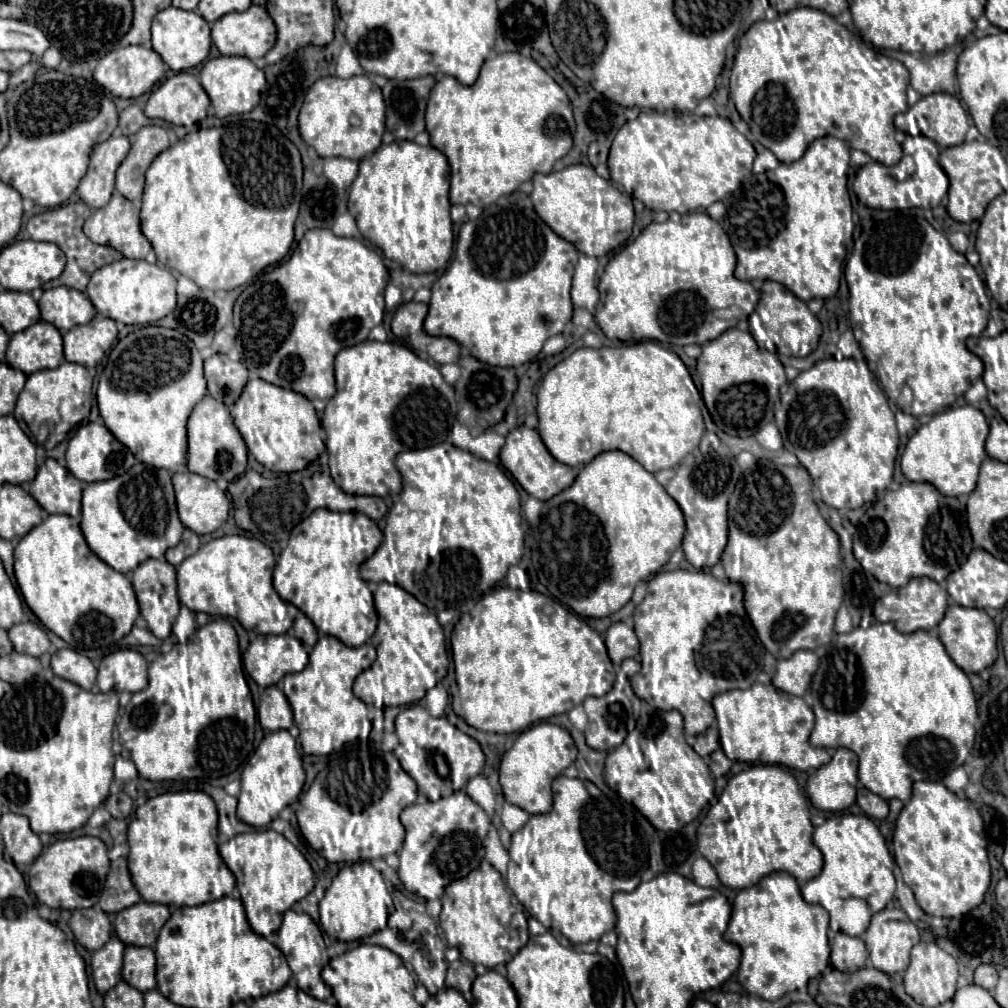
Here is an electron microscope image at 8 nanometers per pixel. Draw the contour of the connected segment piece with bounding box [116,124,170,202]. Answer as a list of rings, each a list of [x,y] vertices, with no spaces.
[[[150,124],[150,126],[140,128],[134,136],[128,156],[116,170],[116,190],[124,198],[138,202],[142,198],[144,174],[150,162],[168,146],[170,146],[168,132],[162,126]]]

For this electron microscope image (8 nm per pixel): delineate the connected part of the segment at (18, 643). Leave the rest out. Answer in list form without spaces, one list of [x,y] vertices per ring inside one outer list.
[[[22,622],[22,624],[12,626],[8,630],[8,636],[10,636],[16,652],[40,656],[40,654],[48,652],[48,648],[50,648],[50,640],[48,640],[46,632],[34,622]]]

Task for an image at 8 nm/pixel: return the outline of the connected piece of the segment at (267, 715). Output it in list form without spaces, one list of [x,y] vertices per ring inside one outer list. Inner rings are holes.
[[[278,686],[264,688],[258,706],[258,720],[266,730],[288,730],[294,724],[292,708]]]

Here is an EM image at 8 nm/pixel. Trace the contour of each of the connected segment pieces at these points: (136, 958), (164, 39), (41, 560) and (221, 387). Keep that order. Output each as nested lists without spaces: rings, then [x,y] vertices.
[[[126,946],[122,978],[140,992],[156,988],[156,954],[148,946]]]
[[[170,6],[164,12],[158,12],[154,22],[152,22],[152,48],[162,56],[162,60],[174,72],[194,68],[200,62],[204,62],[208,58],[208,54],[210,54],[210,48],[212,48],[210,24],[196,12],[178,10],[178,8]]]
[[[52,514],[42,524],[32,528],[14,548],[14,574],[26,604],[38,616],[38,620],[80,652],[114,644],[130,632],[140,614],[130,580],[90,552],[82,536],[80,522],[72,516]]]
[[[214,354],[204,362],[204,376],[212,398],[232,406],[248,380],[248,370],[242,362],[230,360],[226,354]]]

